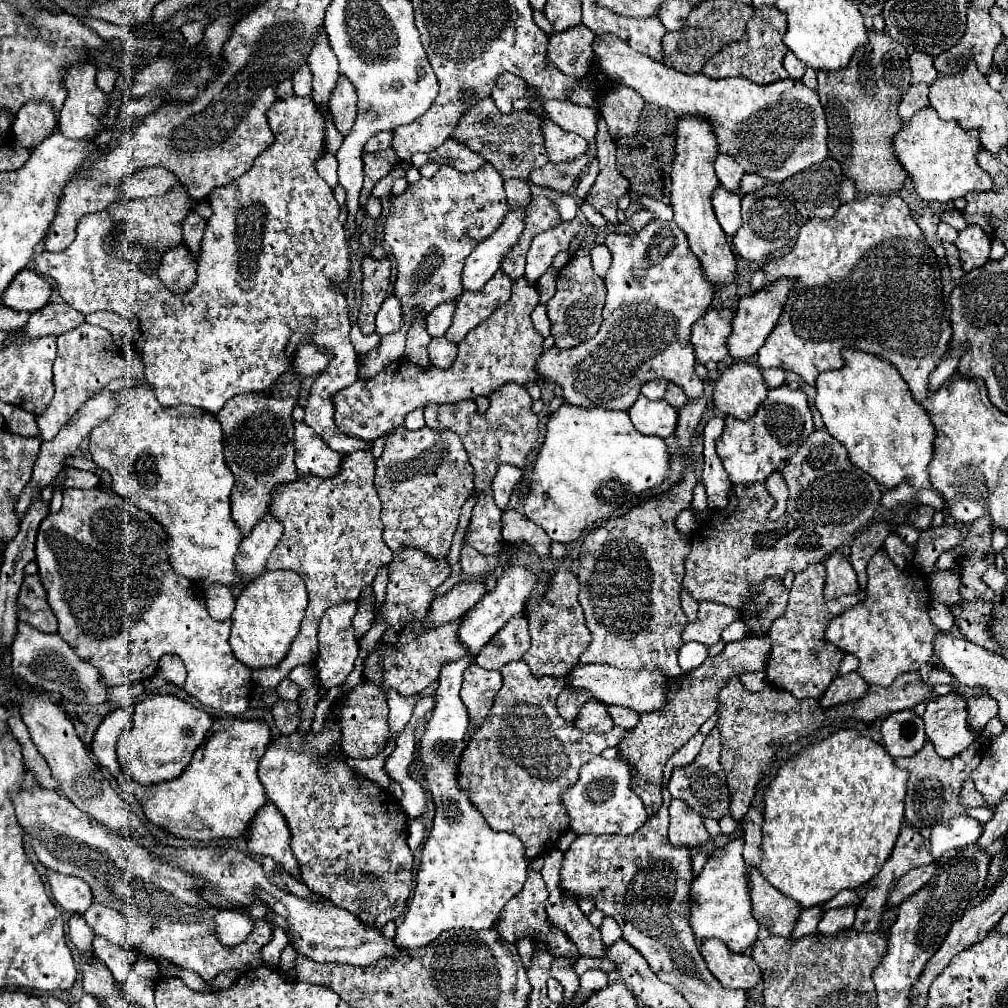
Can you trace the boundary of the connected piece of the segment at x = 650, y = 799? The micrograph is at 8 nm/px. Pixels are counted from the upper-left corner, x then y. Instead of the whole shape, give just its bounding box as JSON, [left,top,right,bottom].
[617,636,771,814]

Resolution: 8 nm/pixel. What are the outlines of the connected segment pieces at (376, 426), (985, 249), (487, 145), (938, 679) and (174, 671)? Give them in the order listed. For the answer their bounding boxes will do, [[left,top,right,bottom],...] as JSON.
[[335,278,543,442],[955,224,991,272],[451,96,549,178],[925,670,957,686],[157,654,185,686]]

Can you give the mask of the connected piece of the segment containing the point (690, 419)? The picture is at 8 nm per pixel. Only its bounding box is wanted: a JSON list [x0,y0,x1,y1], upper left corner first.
[675,396,707,448]

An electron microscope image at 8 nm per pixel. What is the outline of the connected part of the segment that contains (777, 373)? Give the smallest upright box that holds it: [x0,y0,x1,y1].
[761,368,785,388]

